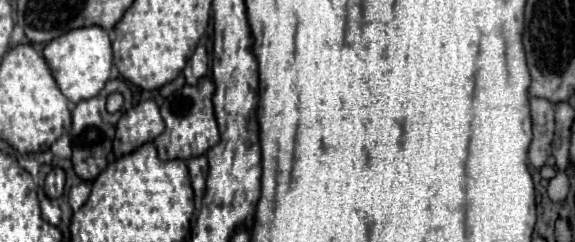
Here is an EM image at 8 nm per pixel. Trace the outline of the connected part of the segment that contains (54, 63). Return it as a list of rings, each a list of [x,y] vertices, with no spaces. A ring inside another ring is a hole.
[[[100,26],[70,30],[70,32],[54,38],[52,42],[48,42],[42,54],[54,74],[54,80],[58,82],[58,86],[62,90],[62,94],[70,102],[80,102],[80,100],[98,96],[98,92],[104,88],[104,84],[110,78],[112,46],[110,46],[108,32]]]

